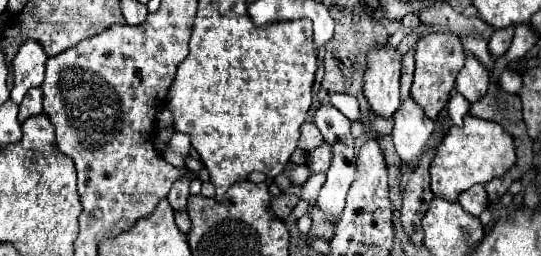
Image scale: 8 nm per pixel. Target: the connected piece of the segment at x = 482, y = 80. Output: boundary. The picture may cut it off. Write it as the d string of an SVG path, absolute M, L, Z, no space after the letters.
M467 58L465 66L457 74L457 92L465 96L467 102L477 102L479 98L485 96L489 88L489 72L487 68L477 60L477 58Z

